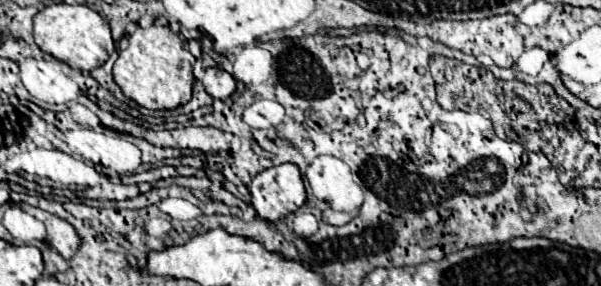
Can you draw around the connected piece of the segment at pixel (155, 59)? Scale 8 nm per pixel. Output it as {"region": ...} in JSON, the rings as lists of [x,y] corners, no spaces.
{"region":[[[139,27],[129,37],[127,49],[119,51],[119,59],[113,65],[113,79],[127,99],[133,99],[145,109],[175,109],[191,99],[191,87],[195,81],[191,61],[193,55],[169,27]]]}

